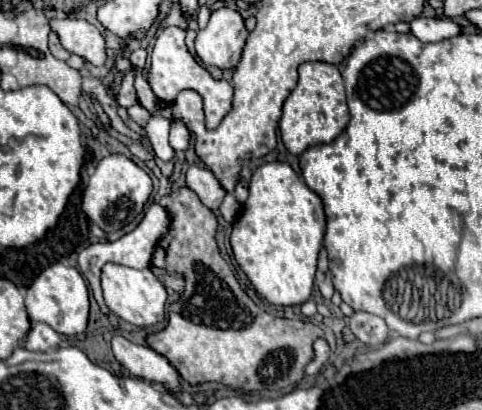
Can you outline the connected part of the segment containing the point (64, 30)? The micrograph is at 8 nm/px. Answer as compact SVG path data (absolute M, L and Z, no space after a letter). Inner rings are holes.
M52 18L50 30L60 38L62 46L68 52L82 56L84 60L92 62L94 66L102 66L106 62L104 38L98 32L98 28L94 24L90 24L88 20Z

